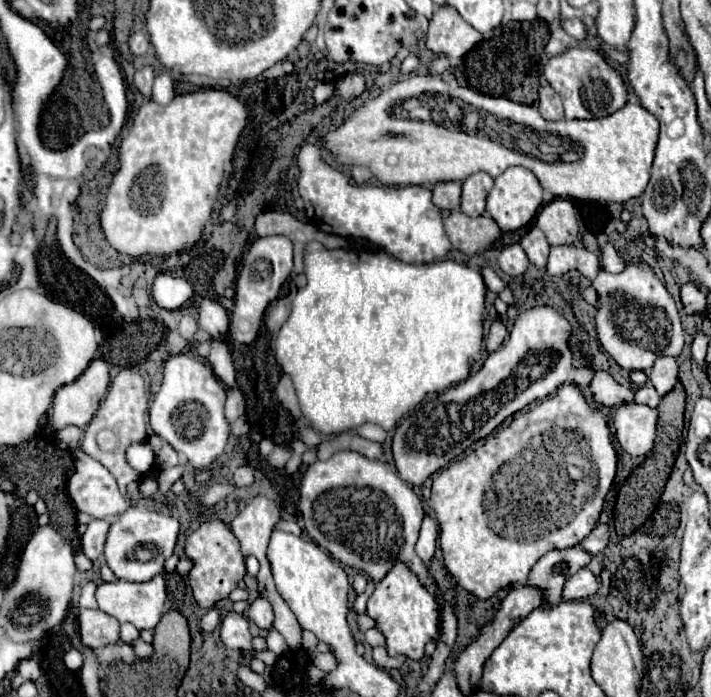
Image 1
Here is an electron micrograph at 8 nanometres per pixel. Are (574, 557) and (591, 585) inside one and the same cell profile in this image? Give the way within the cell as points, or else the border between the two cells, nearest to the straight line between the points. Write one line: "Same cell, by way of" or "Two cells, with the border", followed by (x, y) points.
Two cells, with the border (561, 600), (561, 592), (564, 588), (564, 583), (566, 583), (566, 581), (570, 577), (572, 577), (572, 575), (578, 573), (580, 569), (587, 567)

